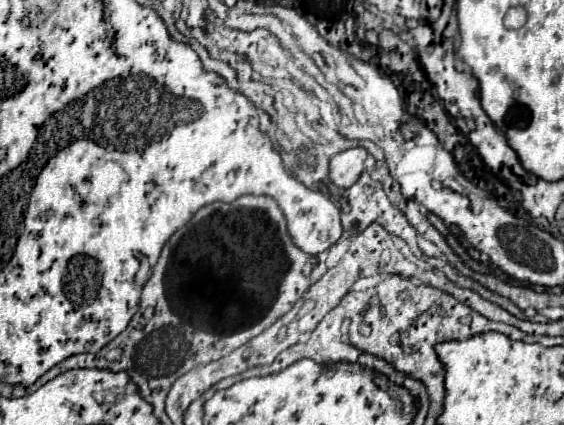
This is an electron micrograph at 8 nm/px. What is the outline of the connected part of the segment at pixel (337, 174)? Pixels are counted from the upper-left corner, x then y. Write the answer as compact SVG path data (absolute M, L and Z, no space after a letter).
M362 147L348 149L348 151L334 155L330 159L330 181L342 189L352 187L358 181L360 173L364 171L366 157L368 157L368 153Z

